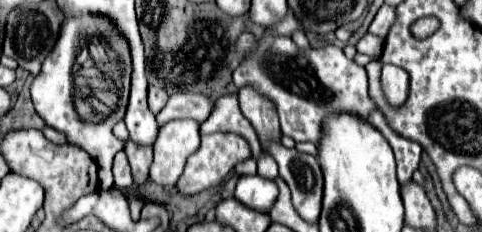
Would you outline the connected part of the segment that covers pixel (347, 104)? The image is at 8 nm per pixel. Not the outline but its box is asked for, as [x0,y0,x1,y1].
[233,35,423,185]

